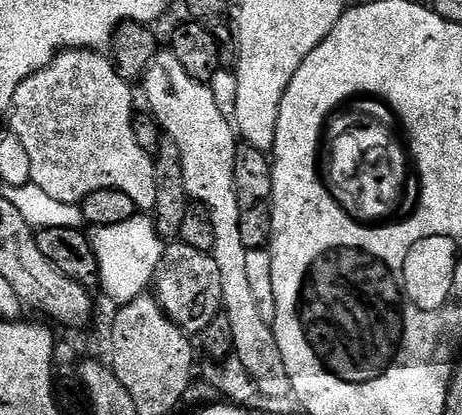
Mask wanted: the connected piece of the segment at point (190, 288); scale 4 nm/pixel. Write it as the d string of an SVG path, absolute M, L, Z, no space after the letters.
M173 242L164 249L157 272L153 276L152 291L162 310L186 334L199 334L222 311L223 282L219 279L219 262L195 246Z

